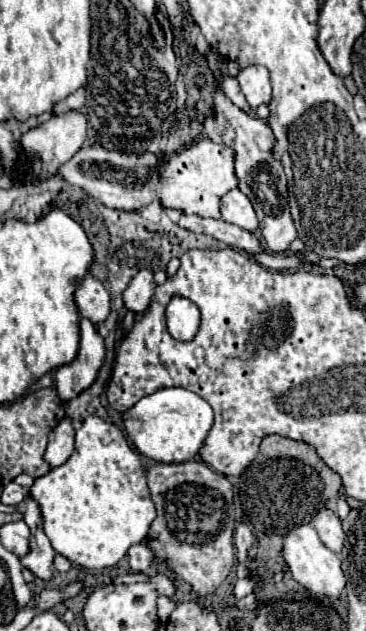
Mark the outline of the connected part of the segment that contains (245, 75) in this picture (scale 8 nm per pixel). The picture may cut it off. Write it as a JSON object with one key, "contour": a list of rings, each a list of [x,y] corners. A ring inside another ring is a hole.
{"contour":[[[247,66],[237,76],[241,92],[245,94],[249,106],[255,110],[259,104],[269,104],[271,98],[271,78],[265,66]]]}

